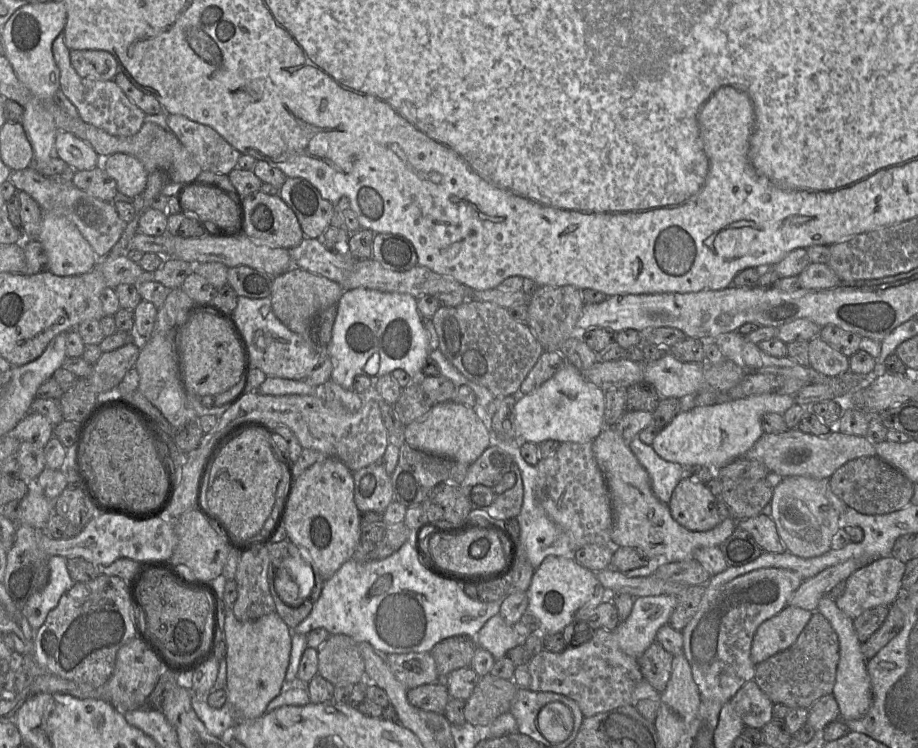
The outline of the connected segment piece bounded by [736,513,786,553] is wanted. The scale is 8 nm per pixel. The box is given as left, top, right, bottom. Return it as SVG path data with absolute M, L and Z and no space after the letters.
M761 513L736 521L736 526L749 532L763 551L786 552L786 548L777 533L776 525L770 516Z

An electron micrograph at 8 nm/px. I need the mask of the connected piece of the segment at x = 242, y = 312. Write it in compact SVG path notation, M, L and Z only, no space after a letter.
M238 296L237 306L232 315L246 339L252 366L261 369L268 376L259 387L259 393L263 395L318 393L318 388L309 385L304 379L319 360L319 352L276 317L270 297L253 299Z

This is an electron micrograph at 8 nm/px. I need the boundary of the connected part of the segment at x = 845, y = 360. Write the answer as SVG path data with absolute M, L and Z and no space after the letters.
M816 336L809 342L809 366L816 371L835 377L850 370L849 358Z

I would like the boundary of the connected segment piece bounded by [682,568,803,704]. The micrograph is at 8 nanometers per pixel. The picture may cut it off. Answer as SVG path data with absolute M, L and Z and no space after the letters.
M761 568L737 576L717 587L707 588L698 610L682 631L682 653L691 667L701 702L712 701L723 704L729 702L746 682L754 678L756 665L751 660L751 647L757 628L788 605L792 594L802 582L803 579L794 571L783 568Z

